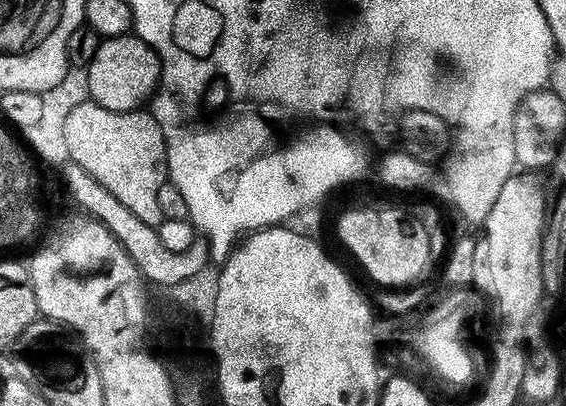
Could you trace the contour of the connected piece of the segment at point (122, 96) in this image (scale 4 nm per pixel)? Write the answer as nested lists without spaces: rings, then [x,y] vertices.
[[[136,35],[103,39],[96,55],[92,55],[92,63],[85,66],[85,69],[88,75],[89,100],[100,107],[108,107],[108,111],[124,111],[125,113],[131,113],[133,109],[142,109],[145,101],[147,104],[153,98],[158,81],[162,78],[162,64],[158,61],[156,51]]]

